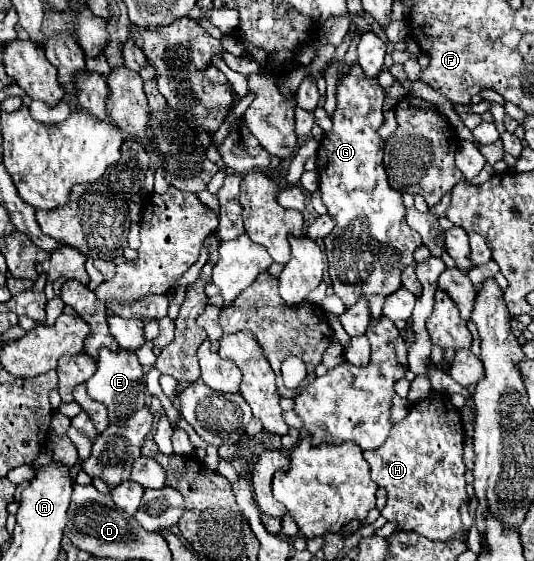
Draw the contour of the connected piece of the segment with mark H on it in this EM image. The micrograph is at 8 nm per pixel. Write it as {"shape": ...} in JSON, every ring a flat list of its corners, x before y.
{"shape":[[432,391,426,399,418,401,406,419,392,427,388,439,372,451,364,451,364,459,370,463,372,479,388,491,386,507,382,515,394,523,394,531,416,531,428,539,448,539,464,529,460,521,460,505,466,501,464,463,462,463,462,419,460,411,452,405,448,395]]}

